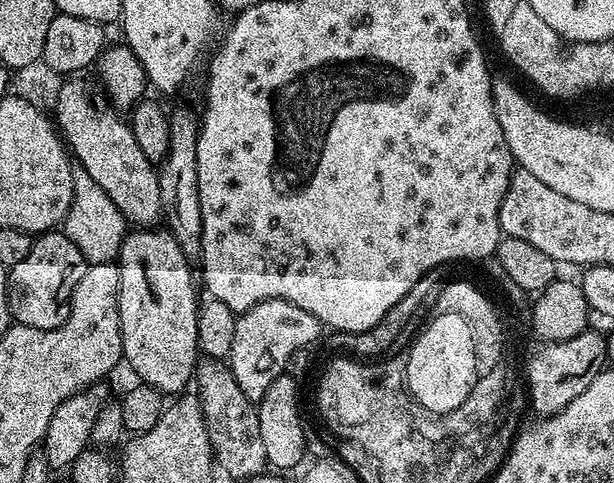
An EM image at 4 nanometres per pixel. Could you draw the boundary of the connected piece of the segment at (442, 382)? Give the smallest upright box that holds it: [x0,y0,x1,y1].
[406,314,478,414]

